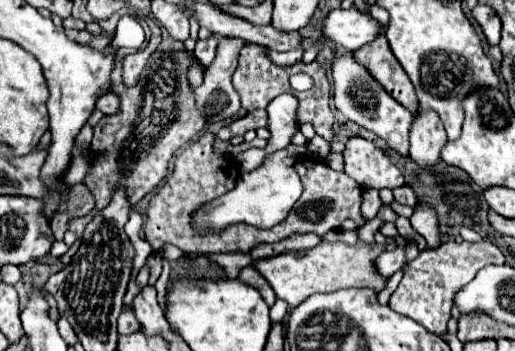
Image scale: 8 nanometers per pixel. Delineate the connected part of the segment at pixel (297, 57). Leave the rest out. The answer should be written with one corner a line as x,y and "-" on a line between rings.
264,47
264,51
266,51
268,57
270,57
276,65
280,65
280,67
292,67
292,65
296,65
298,61
302,60
302,53
304,53
303,48
290,50
288,52
278,52

